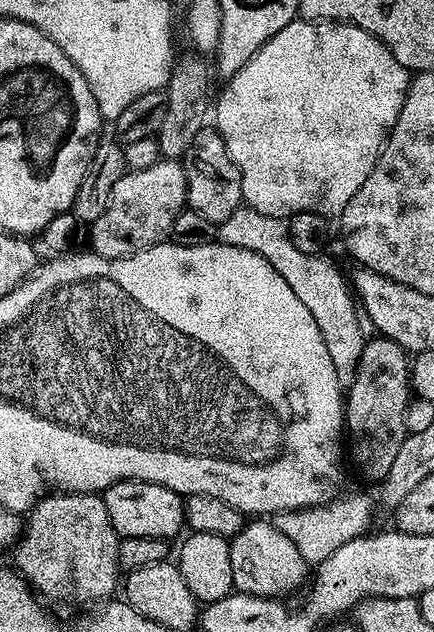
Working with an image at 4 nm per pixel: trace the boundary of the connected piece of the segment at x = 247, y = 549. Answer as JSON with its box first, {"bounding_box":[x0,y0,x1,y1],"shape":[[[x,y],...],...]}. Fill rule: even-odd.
{"bounding_box":[229,520,307,598],"shape":[[[247,520],[242,530],[235,537],[229,538],[229,542],[232,555],[232,583],[239,593],[273,598],[276,593],[274,589],[294,589],[307,580],[307,561],[300,555],[296,543],[292,543],[288,535],[284,535],[274,526],[273,520]]]}

